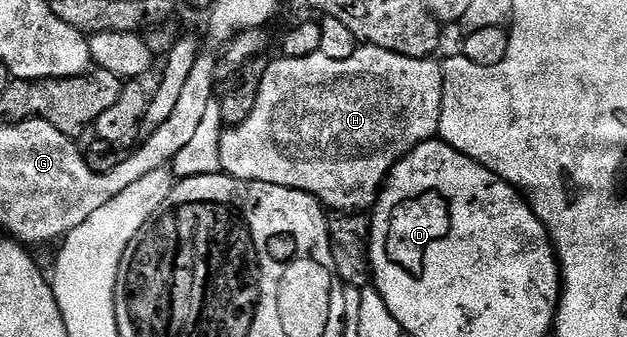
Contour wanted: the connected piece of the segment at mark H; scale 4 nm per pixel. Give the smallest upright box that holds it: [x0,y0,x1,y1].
[220,46,444,214]

